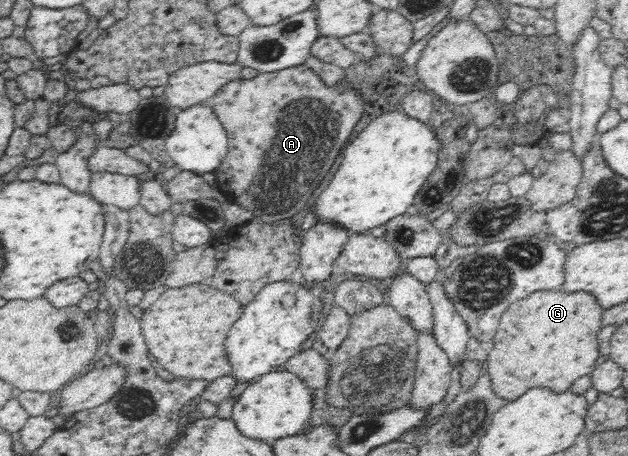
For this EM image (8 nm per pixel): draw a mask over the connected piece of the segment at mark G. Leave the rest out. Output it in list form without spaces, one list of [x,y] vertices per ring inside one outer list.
[[[560,288],[535,292],[521,301],[515,301],[501,315],[502,321],[499,321],[490,344],[487,371],[490,385],[494,394],[506,401],[514,401],[532,388],[546,388],[554,393],[567,392],[576,379],[594,371],[594,363],[599,357],[598,332],[604,309],[598,306],[596,299],[584,291],[565,293]]]

